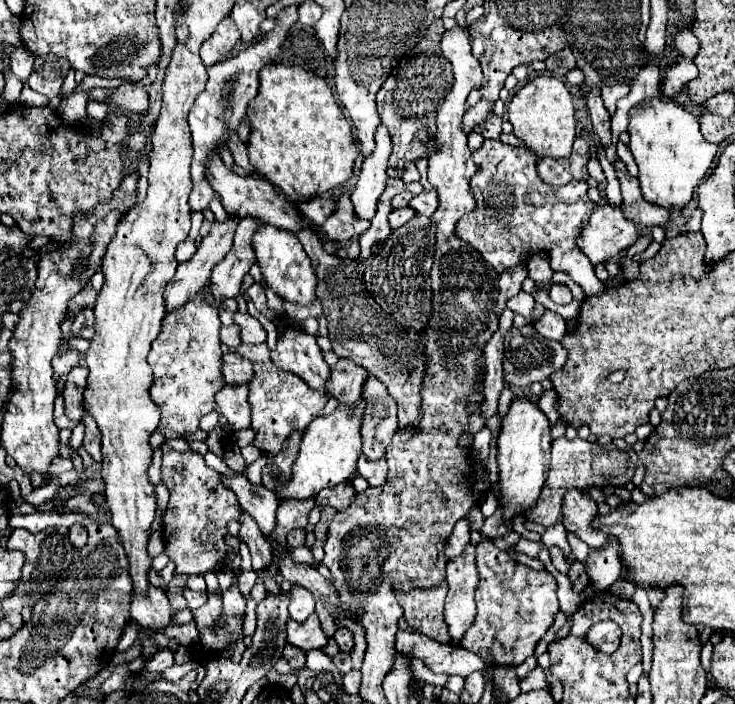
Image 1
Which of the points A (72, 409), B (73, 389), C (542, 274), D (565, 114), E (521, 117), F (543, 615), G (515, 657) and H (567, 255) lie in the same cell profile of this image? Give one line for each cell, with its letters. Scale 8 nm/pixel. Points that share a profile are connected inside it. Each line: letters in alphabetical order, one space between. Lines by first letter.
A B
C
D E
F G
H

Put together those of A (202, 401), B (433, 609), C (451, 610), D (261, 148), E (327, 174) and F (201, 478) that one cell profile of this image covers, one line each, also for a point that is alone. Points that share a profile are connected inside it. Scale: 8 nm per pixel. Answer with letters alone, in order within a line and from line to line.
A
B
C
D E
F

